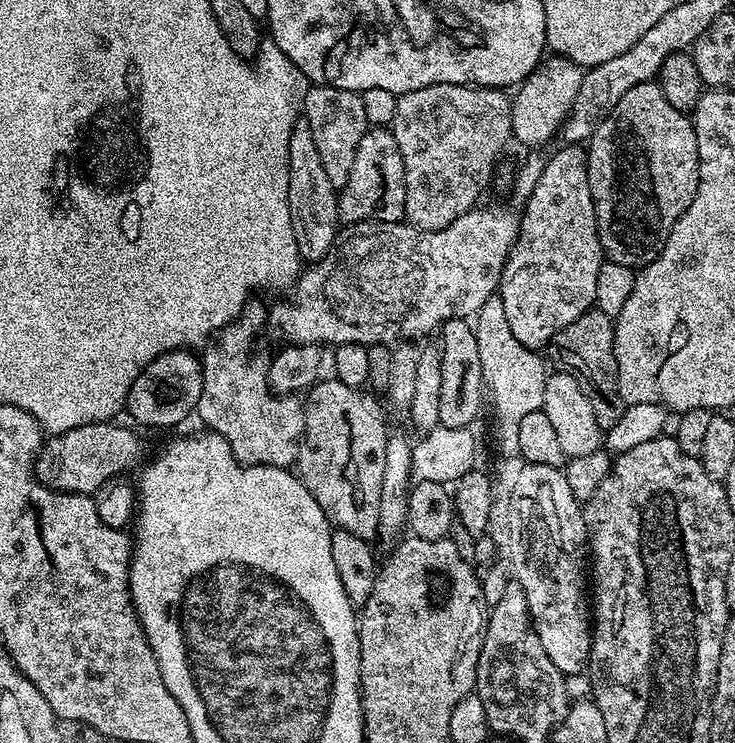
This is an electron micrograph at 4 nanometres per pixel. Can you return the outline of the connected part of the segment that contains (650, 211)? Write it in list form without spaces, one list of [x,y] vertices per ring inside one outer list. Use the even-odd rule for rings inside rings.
[[[659,83],[639,84],[633,86],[631,90],[626,90],[626,94],[622,94],[622,98],[618,98],[618,106],[614,106],[604,114],[604,119],[596,125],[591,138],[586,142],[586,151],[588,154],[590,194],[594,202],[596,229],[603,255],[607,259],[633,270],[646,267],[650,262],[654,262],[654,258],[658,258],[662,246],[666,246],[666,238],[670,238],[670,230],[674,226],[674,222],[678,222],[681,214],[688,209],[694,194],[698,190],[698,138],[696,137],[695,123],[690,119],[689,113],[674,110],[674,106],[670,106],[670,102],[666,102],[666,94],[662,94]]]

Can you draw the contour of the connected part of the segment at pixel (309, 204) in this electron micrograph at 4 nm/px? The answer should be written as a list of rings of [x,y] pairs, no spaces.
[[[297,119],[292,128],[290,150],[288,151],[288,201],[290,218],[300,259],[304,262],[320,260],[333,248],[338,235],[340,209],[338,207],[338,189],[326,175],[326,166],[322,166],[322,154],[314,142],[312,127],[307,119]]]

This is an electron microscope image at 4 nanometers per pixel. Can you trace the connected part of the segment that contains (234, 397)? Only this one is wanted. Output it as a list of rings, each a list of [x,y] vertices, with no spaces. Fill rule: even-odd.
[[[252,302],[241,310],[235,320],[215,333],[214,339],[202,352],[204,385],[195,415],[200,416],[204,423],[201,425],[206,426],[207,431],[216,432],[228,443],[241,464],[269,464],[275,468],[291,469],[295,465],[296,455],[300,453],[300,441],[304,438],[304,405],[299,395],[273,394],[268,383],[269,365],[265,361],[252,360],[256,335],[265,328],[266,308]]]

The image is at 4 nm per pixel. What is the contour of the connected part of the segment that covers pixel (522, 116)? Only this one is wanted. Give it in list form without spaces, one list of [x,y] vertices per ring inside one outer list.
[[[553,55],[545,59],[526,77],[523,84],[515,89],[516,96],[511,97],[512,102],[512,134],[518,141],[525,144],[525,149],[540,150],[548,139],[559,133],[560,127],[568,119],[568,112],[572,109],[574,98],[580,89],[584,72],[579,64]]]

